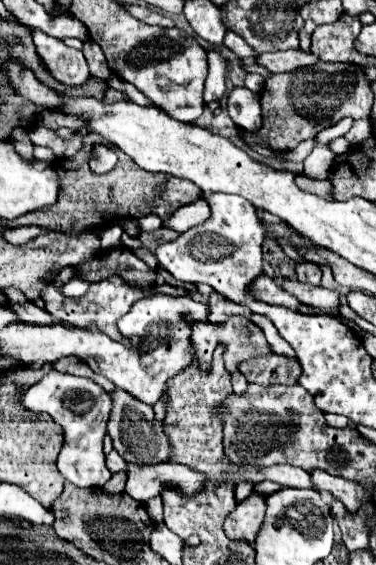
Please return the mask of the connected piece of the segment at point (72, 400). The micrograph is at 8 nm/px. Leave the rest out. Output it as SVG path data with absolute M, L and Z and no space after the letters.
M52 368L50 374L26 390L22 404L34 412L48 412L52 420L64 428L58 470L68 482L76 484L78 488L102 488L108 482L112 474L106 467L106 456L102 450L102 440L107 434L108 414L112 408L108 392L104 392L88 378L78 378Z

